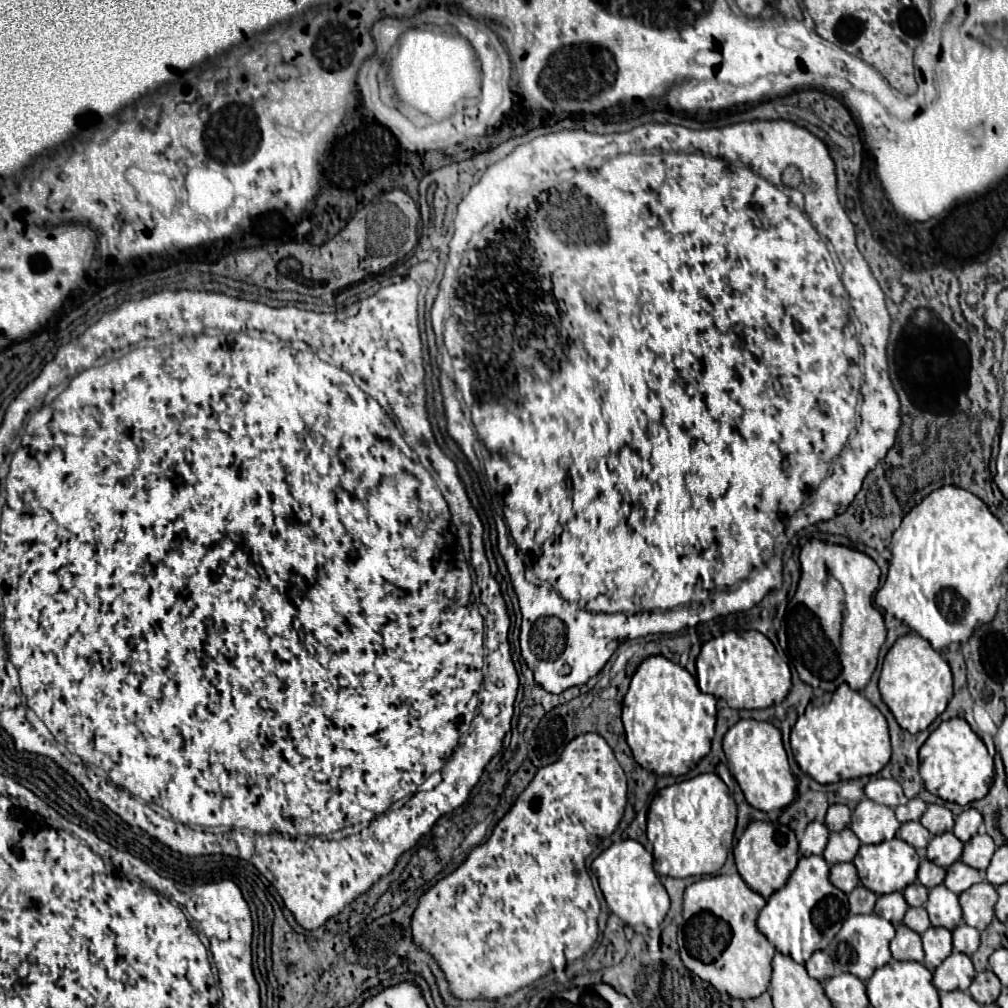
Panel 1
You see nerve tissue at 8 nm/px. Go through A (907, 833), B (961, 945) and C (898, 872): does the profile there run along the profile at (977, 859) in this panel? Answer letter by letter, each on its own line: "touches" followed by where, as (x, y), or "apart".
A: apart
B: apart
C: apart

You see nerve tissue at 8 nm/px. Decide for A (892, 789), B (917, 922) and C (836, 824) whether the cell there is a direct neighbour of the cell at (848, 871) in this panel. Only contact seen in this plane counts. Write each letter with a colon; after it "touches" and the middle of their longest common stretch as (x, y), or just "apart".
A: apart
B: apart
C: apart

